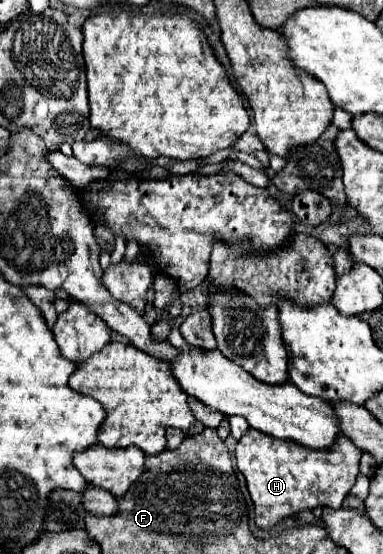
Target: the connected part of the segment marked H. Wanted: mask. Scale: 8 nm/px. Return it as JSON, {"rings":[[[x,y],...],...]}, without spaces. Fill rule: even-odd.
{"rings":[[[249,429],[237,443],[235,461],[237,469],[245,475],[247,489],[255,505],[255,525],[259,529],[271,529],[285,517],[305,509],[339,509],[357,481],[361,455],[361,449],[357,449],[347,437],[337,439],[333,449],[313,451],[301,449],[299,443],[275,439],[257,429]]]}

